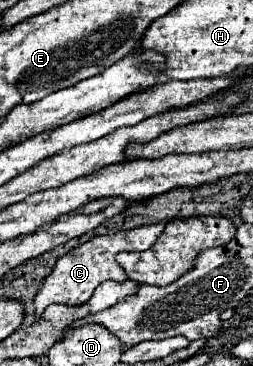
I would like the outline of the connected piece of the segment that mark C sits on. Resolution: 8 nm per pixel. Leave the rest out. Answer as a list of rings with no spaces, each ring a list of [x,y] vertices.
[[[159,221],[159,223],[151,223],[151,225],[141,225],[141,227],[133,227],[129,231],[119,231],[119,233],[111,233],[111,235],[101,235],[101,237],[93,237],[93,241],[87,241],[83,245],[79,245],[77,249],[69,251],[65,257],[61,257],[55,263],[53,273],[45,279],[45,283],[41,285],[37,297],[35,297],[35,311],[37,317],[43,315],[45,307],[49,307],[51,303],[63,303],[63,305],[83,305],[87,303],[87,299],[93,295],[93,291],[107,279],[113,281],[127,281],[125,271],[121,269],[121,265],[115,261],[115,255],[119,251],[145,251],[149,249],[157,237],[163,233],[167,221]]]

